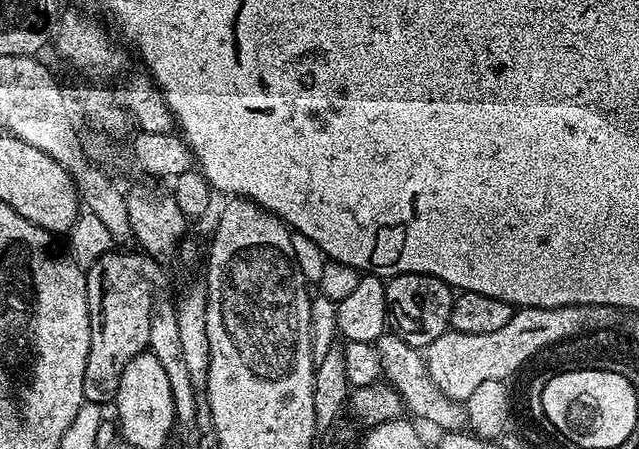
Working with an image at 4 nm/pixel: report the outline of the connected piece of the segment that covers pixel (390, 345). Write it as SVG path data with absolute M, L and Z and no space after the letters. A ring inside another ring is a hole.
M387 332L372 343L376 361L382 368L382 374L387 378L389 385L393 386L402 396L407 411L415 414L415 419L423 418L434 426L443 426L446 432L454 432L467 425L466 407L463 403L453 402L444 392L440 392L438 383L421 365L414 366L415 347L406 345L402 335L397 332Z

